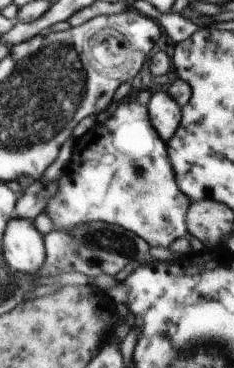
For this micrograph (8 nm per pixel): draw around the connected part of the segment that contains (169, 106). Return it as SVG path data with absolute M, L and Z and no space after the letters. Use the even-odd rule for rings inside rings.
M154 88L147 103L147 110L151 124L159 138L167 145L181 124L181 107L169 96L166 88Z

